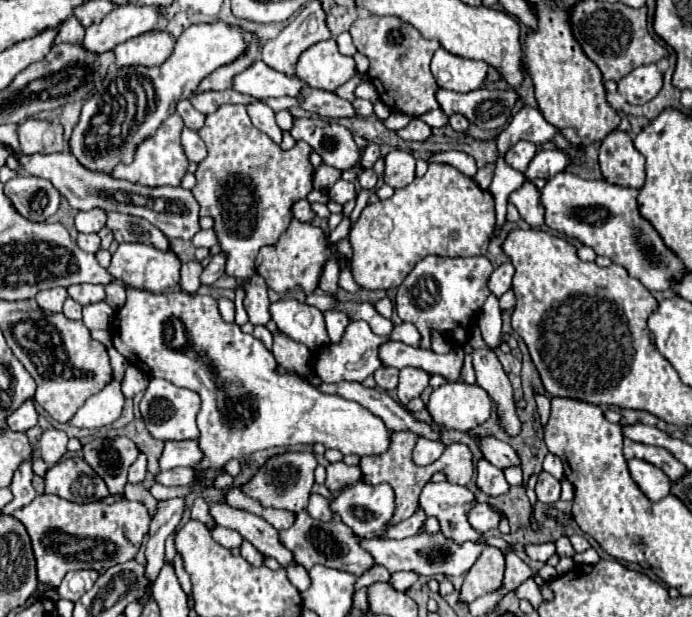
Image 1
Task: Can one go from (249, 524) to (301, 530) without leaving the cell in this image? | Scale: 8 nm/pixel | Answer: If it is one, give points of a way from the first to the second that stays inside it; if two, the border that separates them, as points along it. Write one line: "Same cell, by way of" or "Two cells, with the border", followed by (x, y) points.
Two cells, with the border (279, 532), (278, 537), (280, 538), (281, 544), (285, 546), (287, 550), (290, 550), (293, 553), (294, 563)

